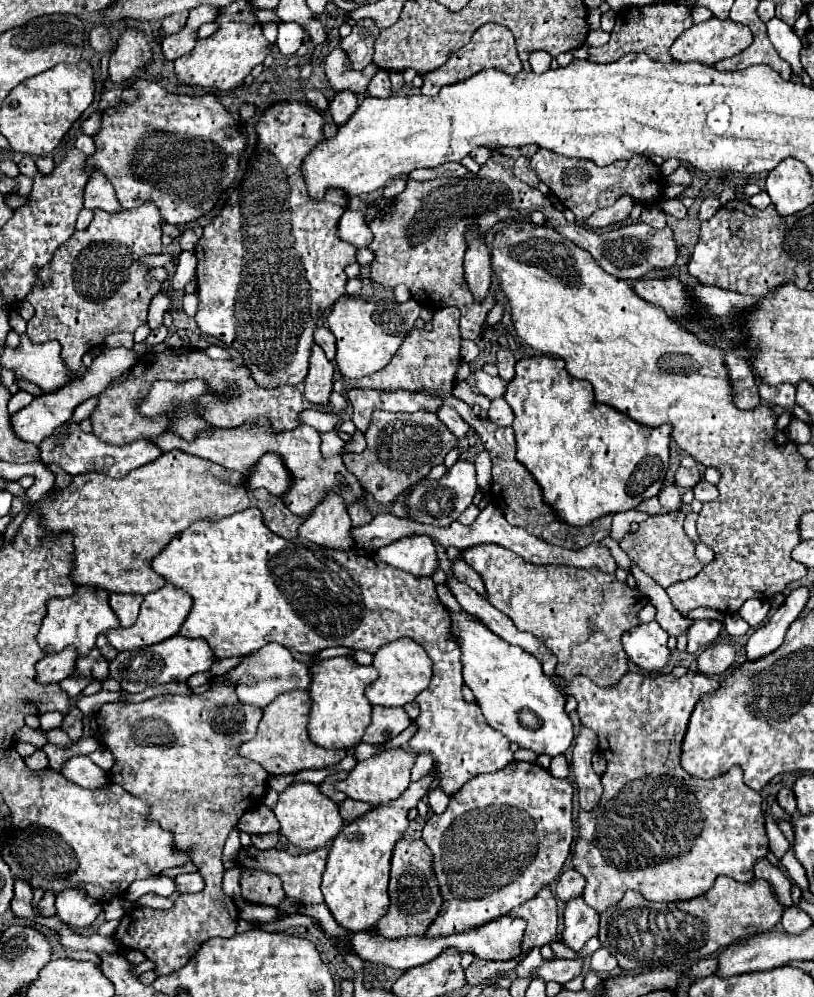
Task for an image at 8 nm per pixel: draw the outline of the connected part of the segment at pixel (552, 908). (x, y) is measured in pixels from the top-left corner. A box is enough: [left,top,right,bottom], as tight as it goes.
[509,887,557,951]

